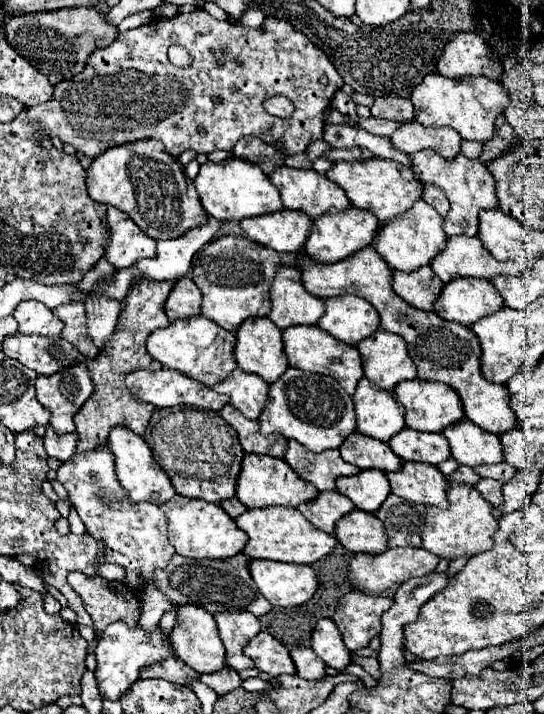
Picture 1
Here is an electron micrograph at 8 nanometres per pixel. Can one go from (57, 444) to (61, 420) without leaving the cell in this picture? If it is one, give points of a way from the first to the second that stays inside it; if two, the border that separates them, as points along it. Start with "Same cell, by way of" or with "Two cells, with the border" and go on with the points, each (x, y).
Two cells, with the border (49, 426), (52, 426), (56, 430), (56, 433), (59, 433), (60, 435), (75, 432)

